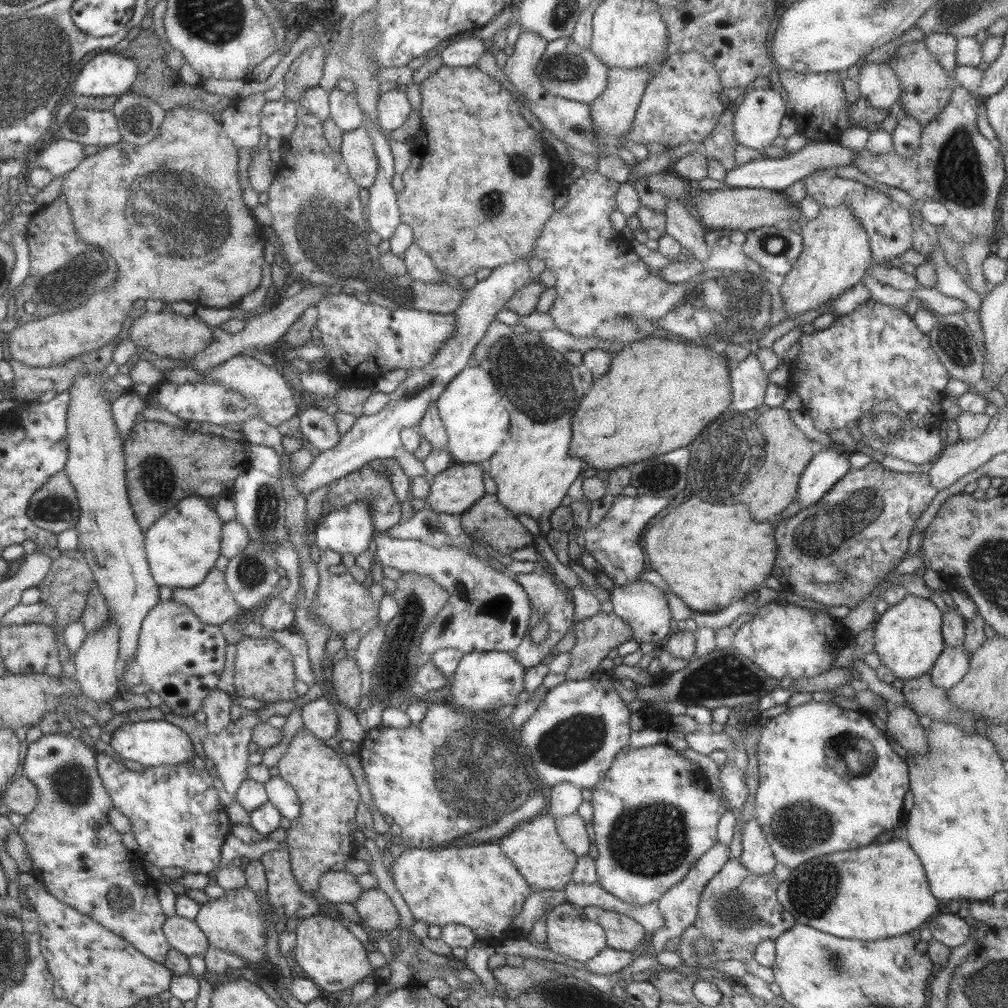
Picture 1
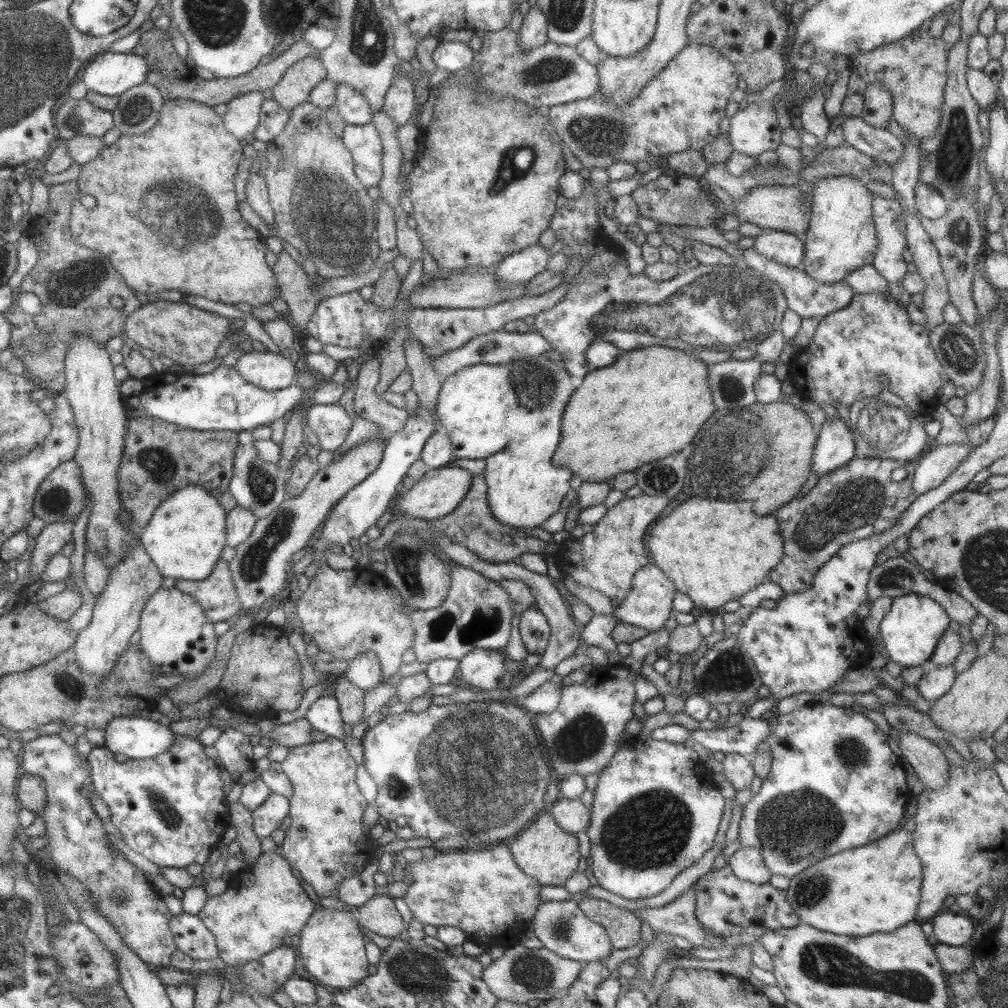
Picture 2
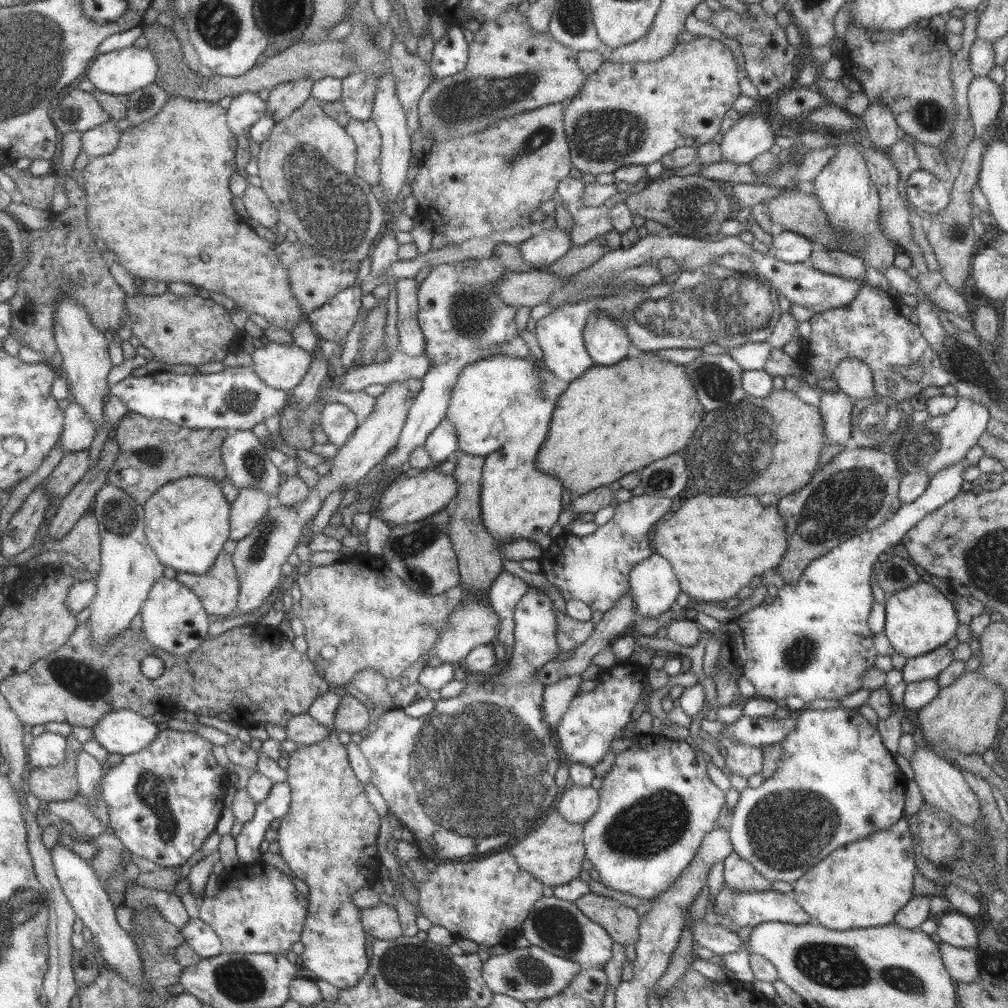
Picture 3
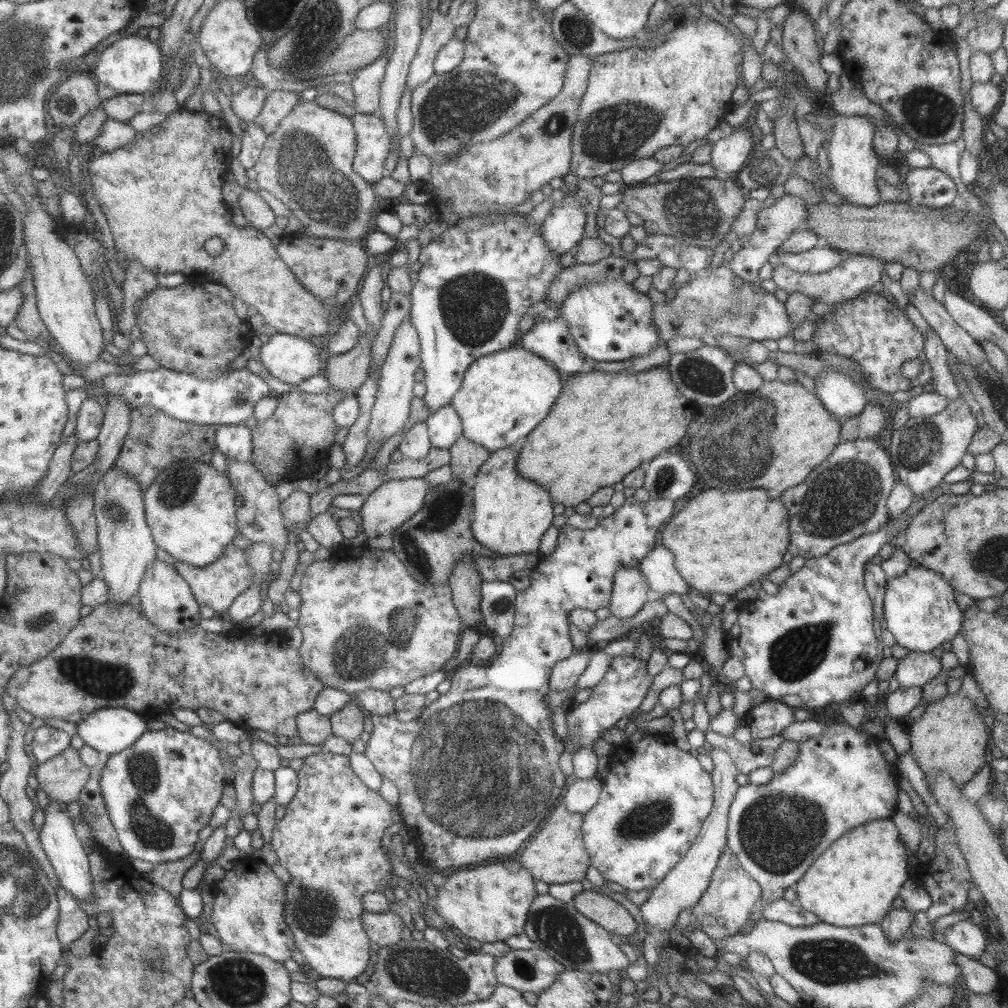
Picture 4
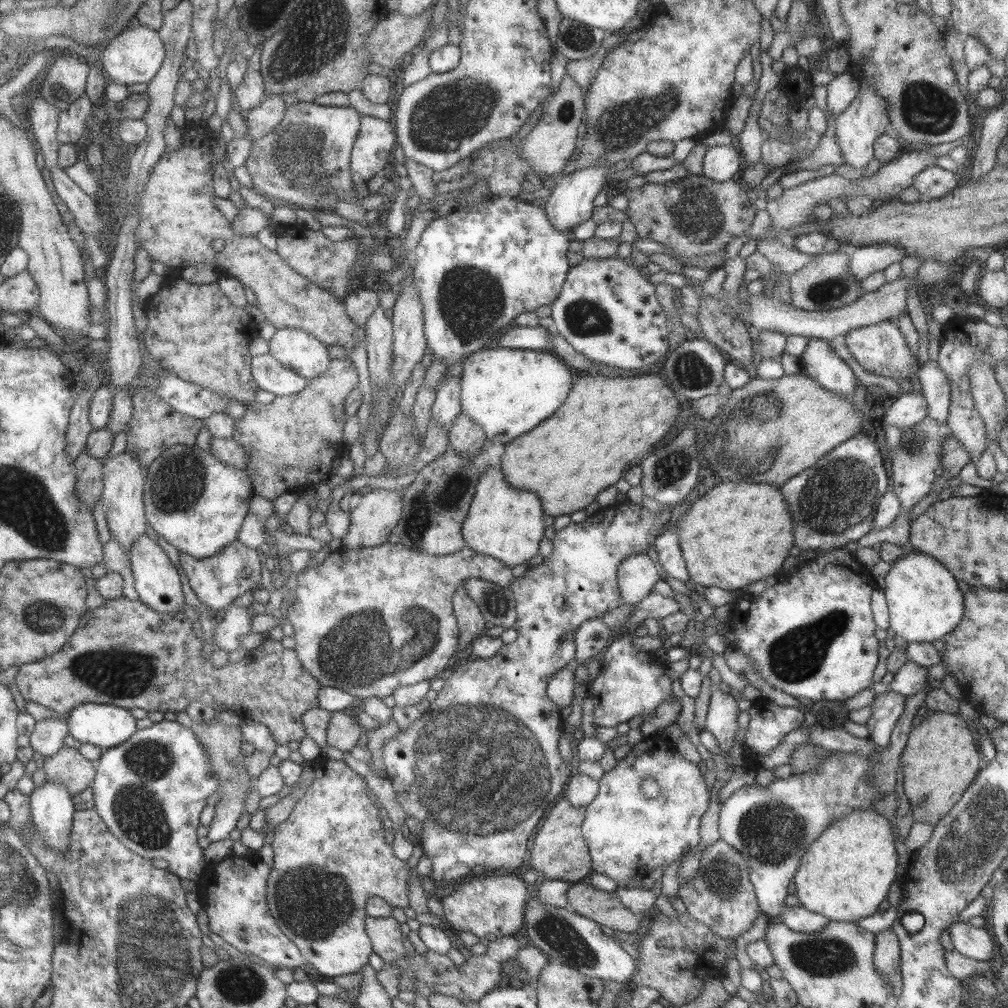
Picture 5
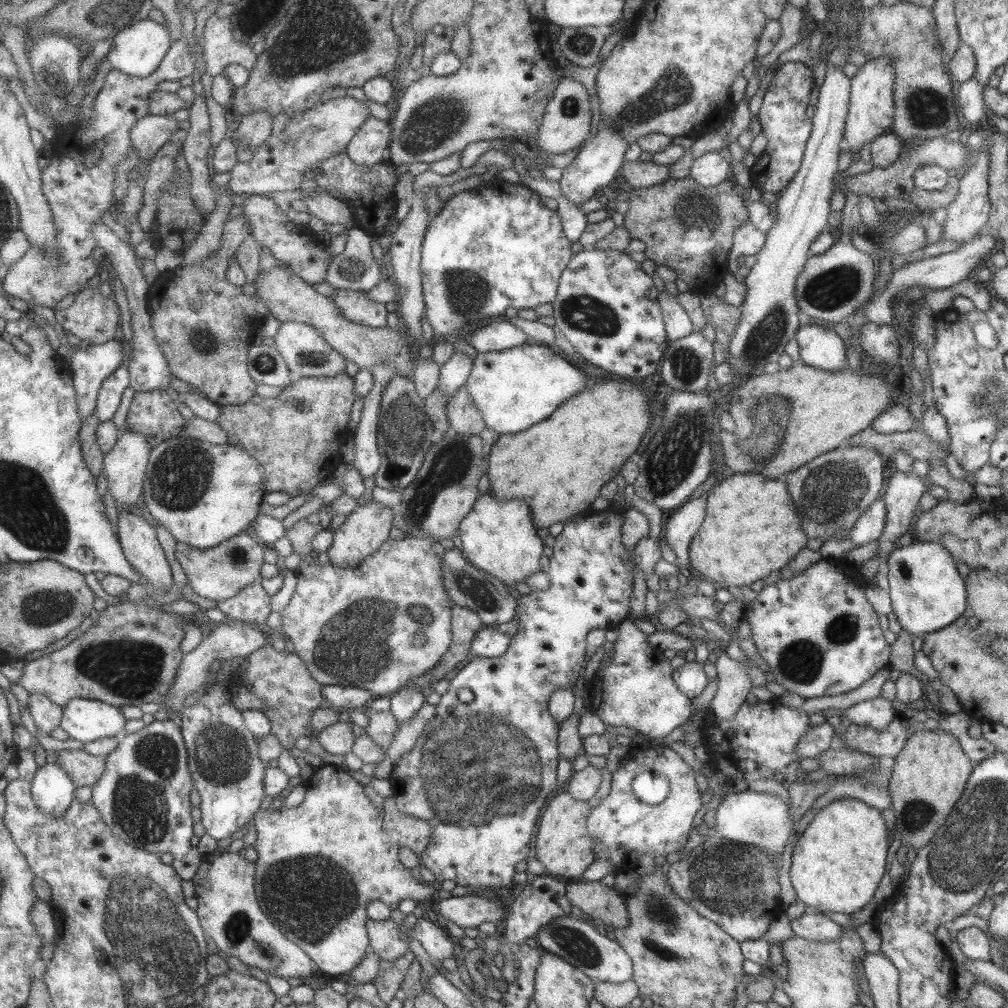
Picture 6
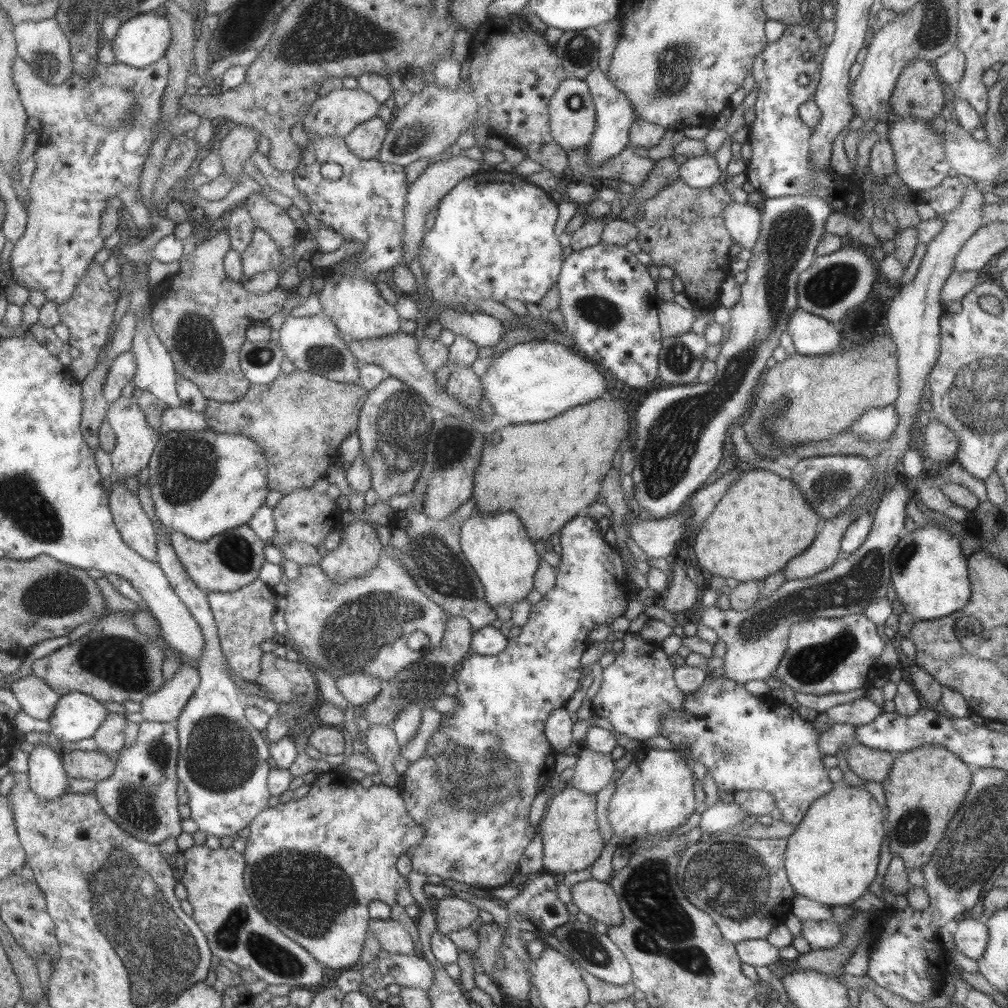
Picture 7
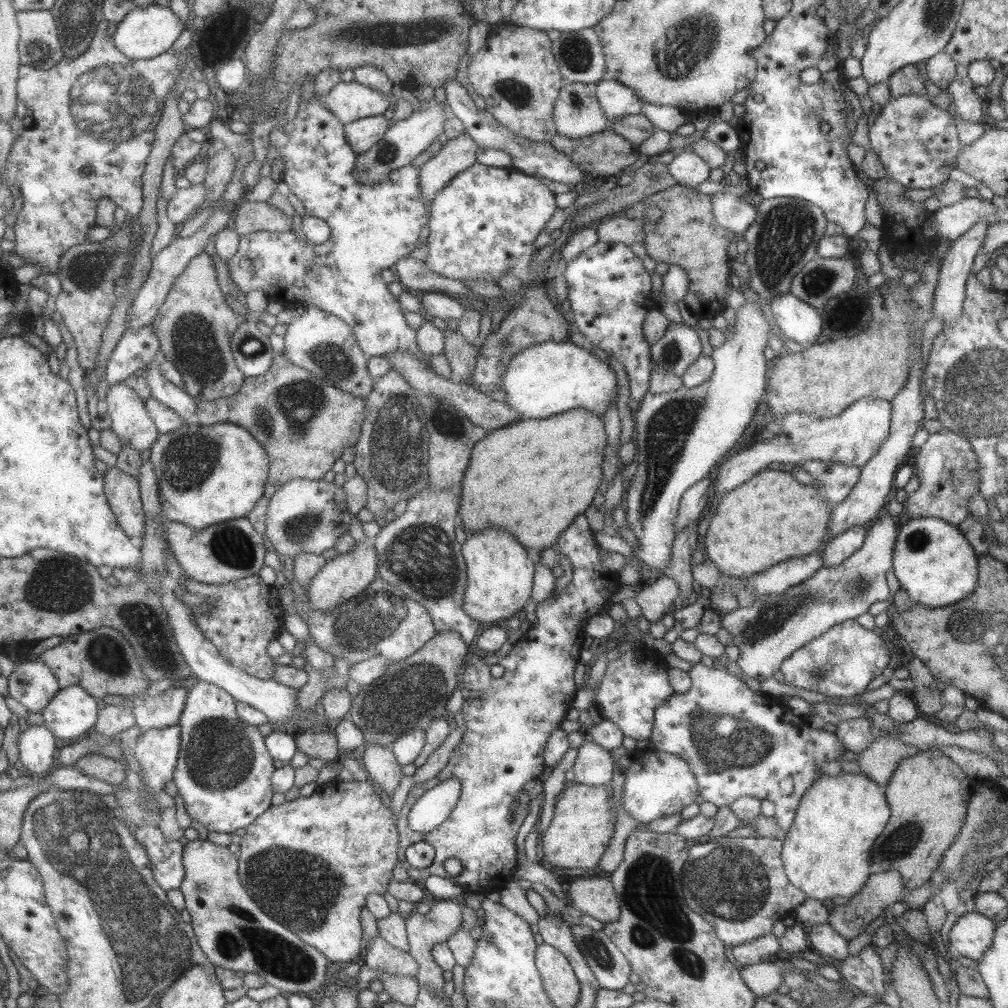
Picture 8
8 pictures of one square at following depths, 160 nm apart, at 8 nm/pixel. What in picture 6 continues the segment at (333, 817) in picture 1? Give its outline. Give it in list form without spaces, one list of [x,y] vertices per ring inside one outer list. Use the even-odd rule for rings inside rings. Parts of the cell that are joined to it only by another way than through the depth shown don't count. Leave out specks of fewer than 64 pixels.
[[[324,763],[322,766],[314,768],[304,785],[306,787],[304,799],[297,806],[290,808],[282,806],[276,811],[272,811],[269,808],[267,810],[258,809],[253,815],[252,820],[254,822],[256,838],[252,846],[257,854],[257,860],[254,862],[255,872],[253,874],[255,883],[254,892],[257,905],[261,912],[263,912],[263,915],[269,920],[269,923],[278,932],[281,932],[286,940],[303,949],[303,952],[306,952],[307,956],[317,964],[321,972],[337,976],[355,968],[357,963],[365,956],[365,951],[369,949],[365,928],[365,922],[368,920],[366,915],[367,904],[373,900],[379,900],[390,910],[395,910],[398,908],[399,902],[405,899],[426,903],[435,897],[437,891],[432,886],[422,886],[419,884],[417,880],[411,877],[410,870],[405,869],[398,860],[399,849],[403,847],[420,854],[430,841],[432,828],[427,821],[416,819],[414,816],[404,815],[402,812],[399,812],[399,809],[395,806],[393,796],[383,799],[382,808],[373,806],[363,793],[362,785],[349,776],[347,772],[343,771],[339,765]]]

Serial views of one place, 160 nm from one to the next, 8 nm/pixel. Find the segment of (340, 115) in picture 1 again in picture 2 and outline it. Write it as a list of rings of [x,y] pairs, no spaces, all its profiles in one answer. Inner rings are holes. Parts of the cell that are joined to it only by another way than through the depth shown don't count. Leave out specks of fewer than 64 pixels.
[[[348,84],[336,85],[333,106],[346,124],[364,125],[371,122],[371,105]]]

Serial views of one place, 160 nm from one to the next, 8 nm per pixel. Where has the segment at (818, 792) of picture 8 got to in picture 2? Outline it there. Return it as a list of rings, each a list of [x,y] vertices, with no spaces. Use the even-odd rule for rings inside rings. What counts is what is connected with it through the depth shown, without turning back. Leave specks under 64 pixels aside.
[[[899,826],[897,829],[893,829],[881,838],[875,839],[865,844],[865,846],[861,846],[861,848],[851,848],[851,850],[843,850],[843,852],[839,852],[839,854],[827,856],[827,858],[823,858],[815,862],[812,866],[809,866],[809,868],[799,872],[790,879],[789,886],[785,891],[785,900],[787,900],[787,904],[791,906],[791,910],[797,914],[801,923],[810,925],[812,928],[817,928],[819,931],[831,932],[831,934],[843,936],[869,936],[869,934],[875,932],[893,932],[895,928],[901,928],[903,924],[915,921],[914,914],[921,898],[921,882],[922,867],[919,858],[915,855],[912,832]]]

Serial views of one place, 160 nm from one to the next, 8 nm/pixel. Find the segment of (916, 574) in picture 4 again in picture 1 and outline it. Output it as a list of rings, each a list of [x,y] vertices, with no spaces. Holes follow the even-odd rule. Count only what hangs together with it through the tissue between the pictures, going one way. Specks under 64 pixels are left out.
[[[905,593],[905,596],[880,612],[874,625],[874,650],[881,665],[901,680],[930,672],[944,649],[941,634],[942,613],[929,599]]]

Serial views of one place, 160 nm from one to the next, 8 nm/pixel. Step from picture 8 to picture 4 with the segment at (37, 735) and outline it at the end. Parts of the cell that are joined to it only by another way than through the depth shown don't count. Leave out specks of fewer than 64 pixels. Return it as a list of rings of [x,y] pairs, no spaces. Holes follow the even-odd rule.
[[[49,799],[44,809],[43,826],[38,830],[39,840],[50,862],[59,885],[77,902],[89,902],[93,898],[91,877],[89,877],[89,862],[80,838],[75,832],[71,815],[67,812],[67,803],[60,800]]]

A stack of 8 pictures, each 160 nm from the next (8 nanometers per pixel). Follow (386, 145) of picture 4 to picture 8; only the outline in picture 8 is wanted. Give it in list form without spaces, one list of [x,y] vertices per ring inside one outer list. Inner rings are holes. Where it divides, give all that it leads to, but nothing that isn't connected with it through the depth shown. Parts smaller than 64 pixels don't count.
[[[383,115],[366,116],[344,125],[345,138],[356,154],[373,146],[387,129],[387,119]]]

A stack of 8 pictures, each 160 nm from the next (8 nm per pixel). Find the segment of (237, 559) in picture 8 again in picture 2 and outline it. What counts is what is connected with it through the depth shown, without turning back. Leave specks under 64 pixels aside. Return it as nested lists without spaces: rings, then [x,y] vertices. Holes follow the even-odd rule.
[[[219,559],[212,568],[212,573],[203,580],[183,580],[177,579],[174,584],[175,588],[192,596],[197,603],[201,605],[203,612],[206,614],[207,620],[217,626],[221,622],[230,622],[242,613],[242,608],[231,578],[228,562]]]

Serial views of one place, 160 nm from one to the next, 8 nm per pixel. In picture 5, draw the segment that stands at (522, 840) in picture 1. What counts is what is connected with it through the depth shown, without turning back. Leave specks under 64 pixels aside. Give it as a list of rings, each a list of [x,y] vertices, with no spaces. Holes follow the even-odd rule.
[[[562,795],[545,812],[541,822],[531,837],[524,868],[539,872],[545,879],[564,880],[569,884],[577,883],[592,869],[592,862],[580,826],[585,807],[574,807]]]

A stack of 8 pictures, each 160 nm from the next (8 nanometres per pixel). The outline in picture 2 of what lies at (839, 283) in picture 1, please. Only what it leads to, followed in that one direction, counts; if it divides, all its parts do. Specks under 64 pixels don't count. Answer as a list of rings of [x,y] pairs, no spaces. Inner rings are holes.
[[[829,176],[812,183],[812,186],[810,221],[800,266],[815,280],[839,282],[851,269],[873,262],[878,240],[872,217],[872,194],[855,176]]]

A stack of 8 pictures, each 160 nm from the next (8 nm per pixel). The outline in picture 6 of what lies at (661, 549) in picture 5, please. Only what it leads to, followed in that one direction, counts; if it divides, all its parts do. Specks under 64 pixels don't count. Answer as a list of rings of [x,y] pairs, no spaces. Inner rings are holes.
[[[705,496],[693,498],[683,503],[669,518],[667,525],[661,533],[663,541],[671,548],[676,556],[678,565],[683,576],[690,572],[689,569],[689,543],[697,528],[703,522],[705,512]]]

